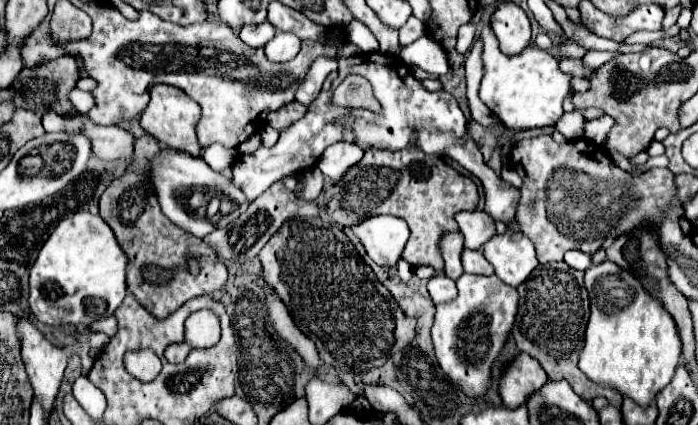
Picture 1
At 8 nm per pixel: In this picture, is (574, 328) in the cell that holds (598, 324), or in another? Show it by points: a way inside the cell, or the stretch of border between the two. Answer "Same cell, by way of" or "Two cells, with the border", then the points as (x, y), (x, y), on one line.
Two cells, with the border (584, 272), (584, 284), (587, 288), (590, 299), (590, 317), (586, 326), (584, 347), (578, 358), (578, 366), (579, 369), (591, 381), (593, 381)

